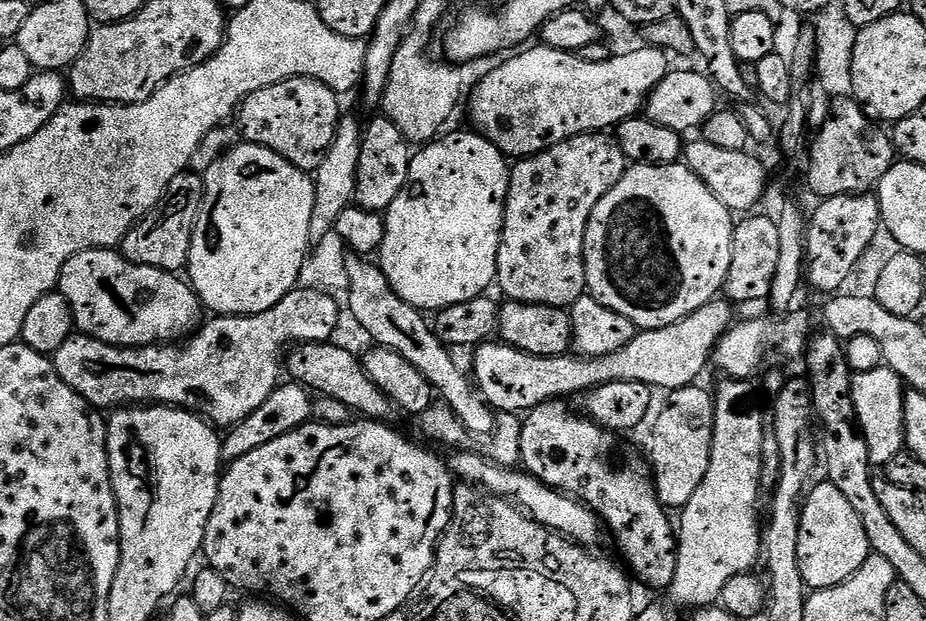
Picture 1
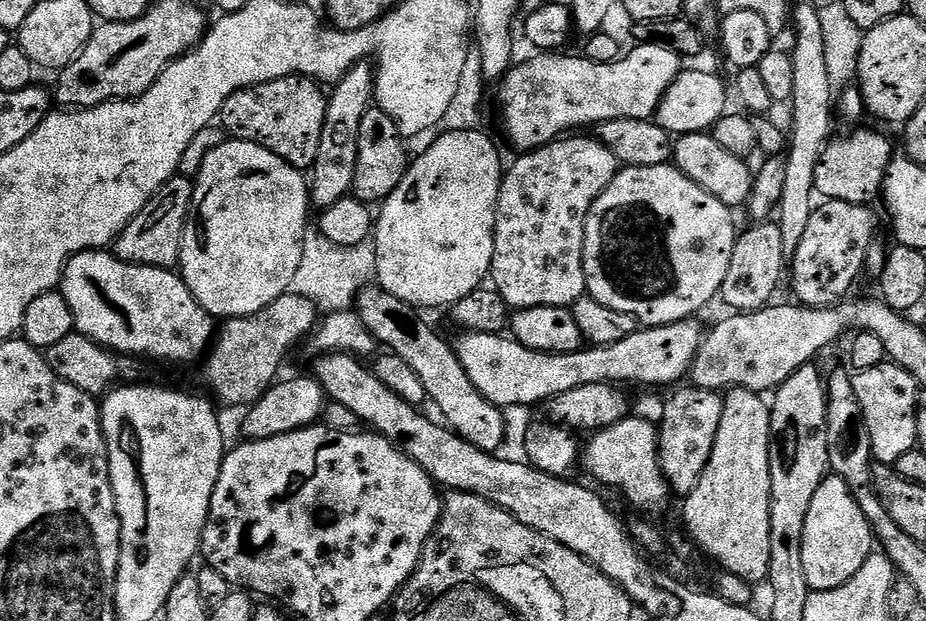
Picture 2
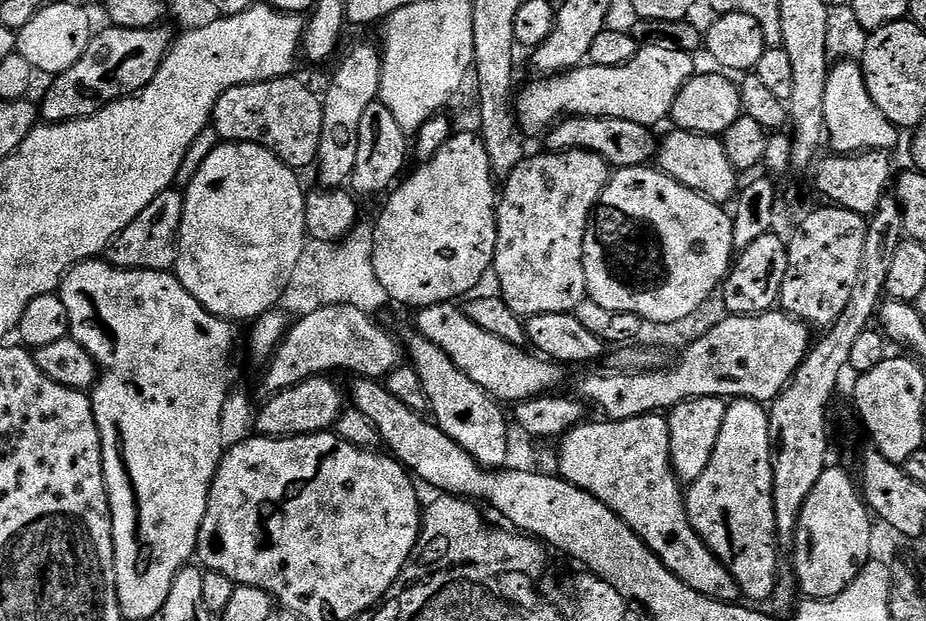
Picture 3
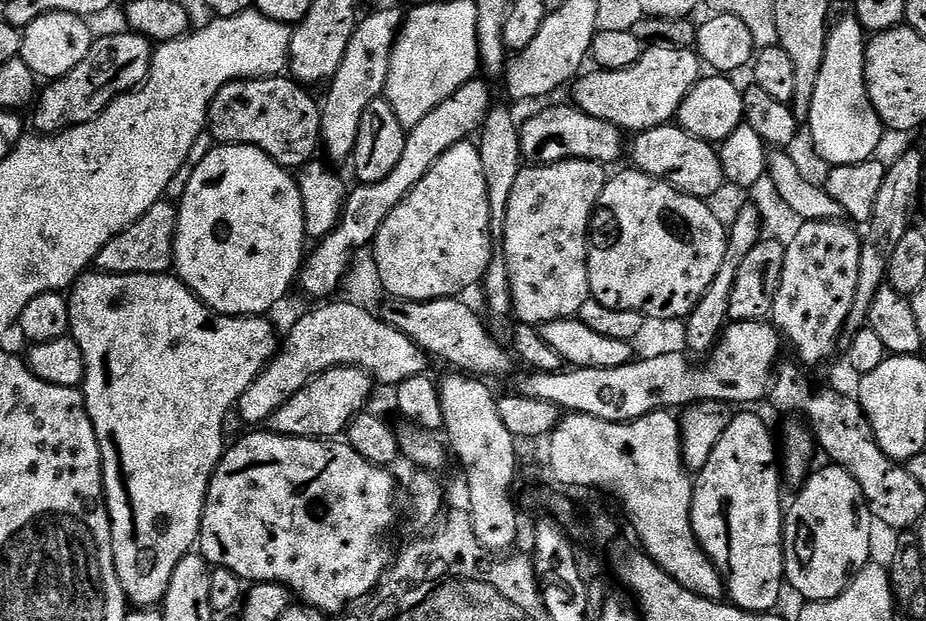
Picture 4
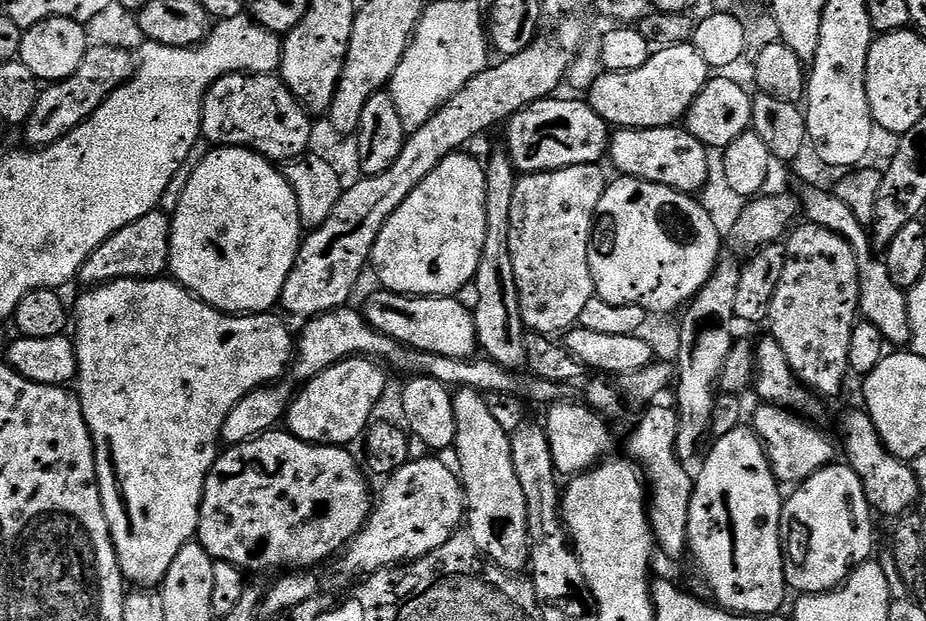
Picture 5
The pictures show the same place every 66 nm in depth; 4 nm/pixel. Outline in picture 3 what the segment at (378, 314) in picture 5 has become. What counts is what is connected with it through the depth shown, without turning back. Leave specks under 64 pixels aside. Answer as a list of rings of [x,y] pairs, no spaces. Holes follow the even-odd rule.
[[[455,303],[432,304],[429,308],[419,309],[415,315],[416,331],[422,333],[426,338],[430,338],[430,342],[434,342],[434,346],[442,346],[442,350],[446,350],[446,354],[450,354],[454,366],[458,366],[458,370],[462,370],[462,374],[466,374],[466,378],[478,382],[478,386],[482,386],[482,390],[486,390],[489,396],[497,401],[519,402],[528,400],[532,396],[542,396],[559,389],[556,387],[564,380],[565,365],[557,364],[555,360],[547,359],[527,347],[514,346],[510,342],[498,338],[498,334],[490,334],[490,330],[482,330],[482,326],[474,326],[474,322],[470,322],[470,318],[464,313],[463,307],[457,306]]]

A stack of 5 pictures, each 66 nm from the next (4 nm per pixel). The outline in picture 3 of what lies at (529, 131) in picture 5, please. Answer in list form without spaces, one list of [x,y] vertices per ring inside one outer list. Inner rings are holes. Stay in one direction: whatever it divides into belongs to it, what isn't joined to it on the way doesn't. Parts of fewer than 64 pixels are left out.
[[[570,116],[552,125],[543,137],[544,148],[549,152],[572,152],[577,148],[583,152],[598,154],[613,169],[642,168],[651,165],[658,156],[658,136],[652,128],[642,126],[638,122],[626,122],[626,118],[610,118],[609,116]]]

